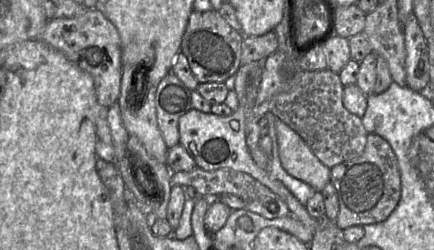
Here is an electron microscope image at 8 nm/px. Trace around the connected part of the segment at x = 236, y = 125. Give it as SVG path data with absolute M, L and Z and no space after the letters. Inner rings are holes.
M239 106L236 111L226 117L191 109L179 118L179 143L194 158L197 167L208 171L230 168L251 175L278 195L287 204L291 213L314 232L318 226L318 219L310 216L306 206L300 203L280 180L274 178L270 172L260 168L253 160L246 142L246 120L245 106Z

